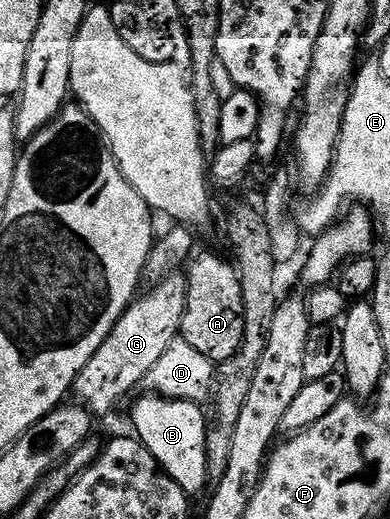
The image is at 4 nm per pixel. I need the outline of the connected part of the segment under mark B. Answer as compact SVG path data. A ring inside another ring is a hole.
M146 393L133 406L135 437L155 456L157 463L183 488L186 495L194 496L204 488L209 478L203 440L204 409L196 401L161 397L160 394Z

